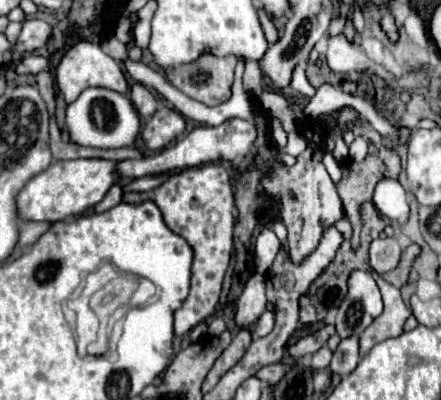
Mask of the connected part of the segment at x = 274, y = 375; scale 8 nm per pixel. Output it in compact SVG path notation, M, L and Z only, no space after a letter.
M272 364L272 366L264 366L256 372L256 376L266 382L266 384L278 384L286 374L286 366L284 364Z

